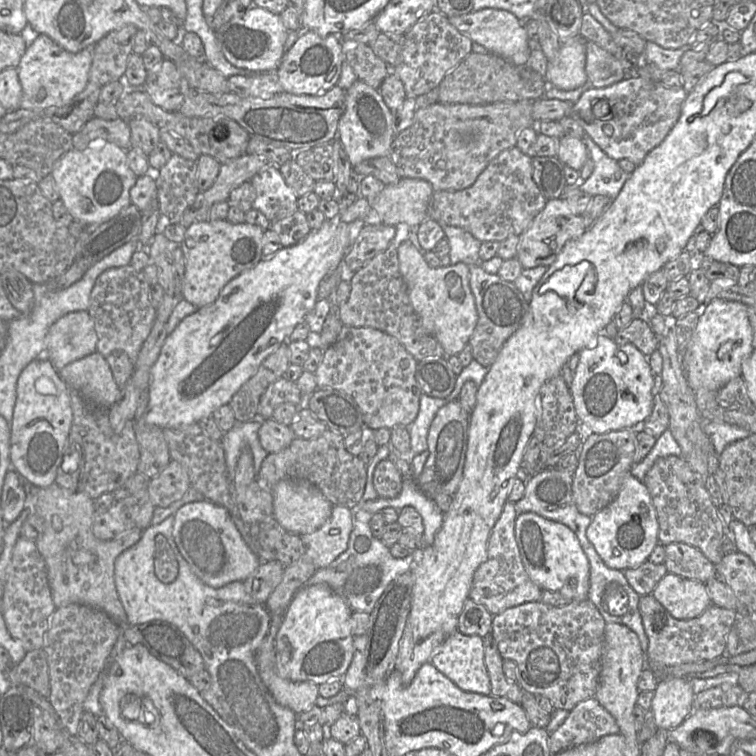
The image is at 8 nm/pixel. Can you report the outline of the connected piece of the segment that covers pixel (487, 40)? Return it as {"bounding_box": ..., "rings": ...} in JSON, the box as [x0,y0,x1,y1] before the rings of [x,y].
{"bounding_box":[448,8,530,66],"rings":[[[484,8],[472,10],[467,14],[448,17],[450,23],[461,33],[485,47],[489,52],[505,58],[516,66],[523,66],[530,57],[529,37],[520,21],[514,14],[503,9]]]}

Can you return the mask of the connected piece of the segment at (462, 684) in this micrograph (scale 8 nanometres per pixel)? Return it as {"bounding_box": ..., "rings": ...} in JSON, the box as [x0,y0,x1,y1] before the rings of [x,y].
{"bounding_box":[430,631,491,695],"rings":[[[454,631],[430,659],[442,674],[465,692],[491,695],[484,662],[483,637]]]}

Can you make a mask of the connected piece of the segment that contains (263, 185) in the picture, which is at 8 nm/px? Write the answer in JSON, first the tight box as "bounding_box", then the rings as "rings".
{"bounding_box":[251,165,299,222],"rings":[[[269,165],[265,167],[251,179],[251,183],[256,192],[252,207],[261,211],[271,222],[283,219],[298,210],[297,201],[299,198],[286,184],[278,166]]]}

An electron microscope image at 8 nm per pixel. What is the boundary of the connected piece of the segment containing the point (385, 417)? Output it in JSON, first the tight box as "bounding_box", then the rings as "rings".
{"bounding_box":[314,327,422,431],"rings":[[[344,327],[337,341],[324,350],[323,359],[314,374],[316,377],[316,382],[318,387],[317,389],[332,388],[332,389],[343,391],[348,395],[350,395],[355,400],[355,402],[357,403],[357,405],[361,410],[364,426],[368,426],[370,429],[375,431],[379,428],[393,429],[399,426],[407,427],[417,417],[419,412],[420,396],[422,393],[415,379],[416,366],[417,366],[417,360],[410,353],[406,351],[406,349],[395,337],[372,327]]]}

